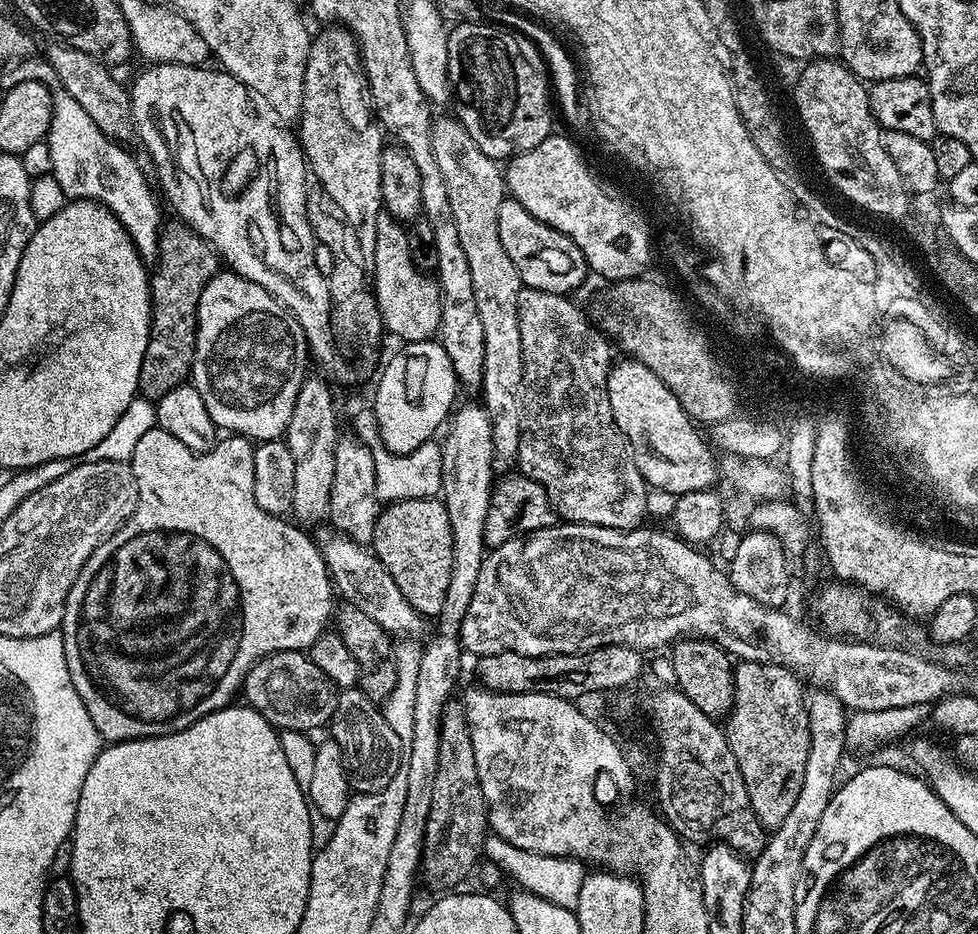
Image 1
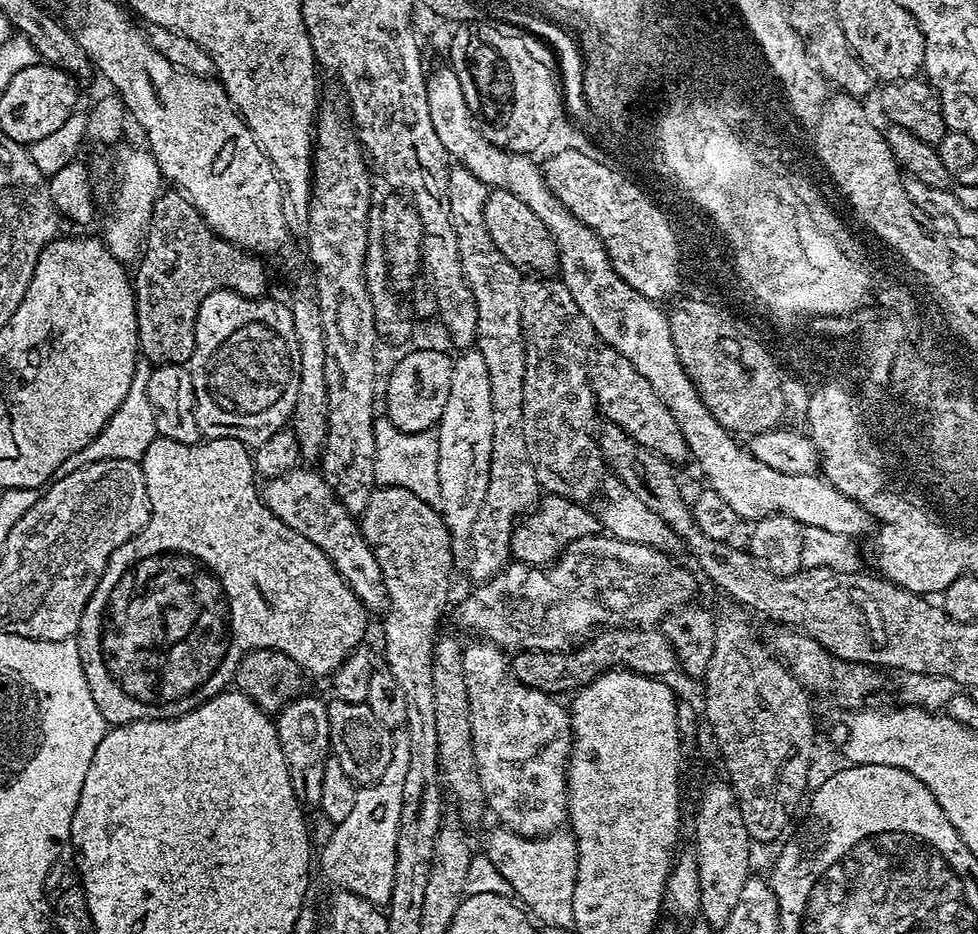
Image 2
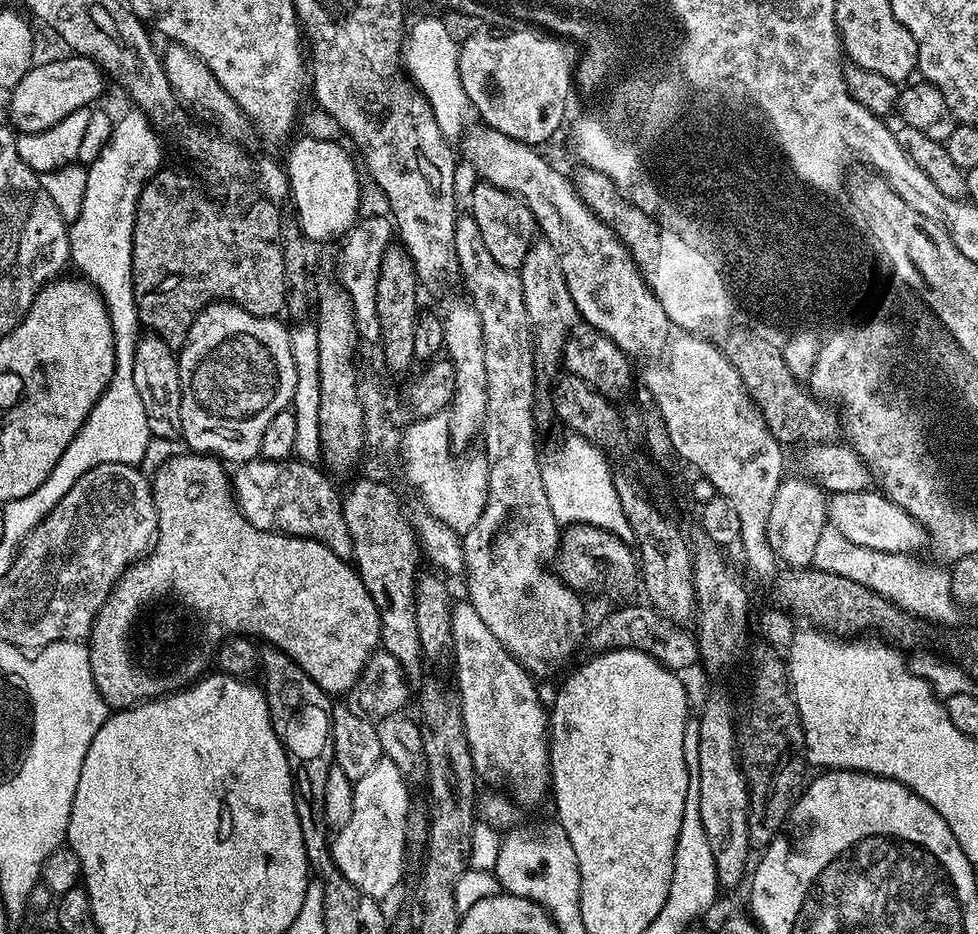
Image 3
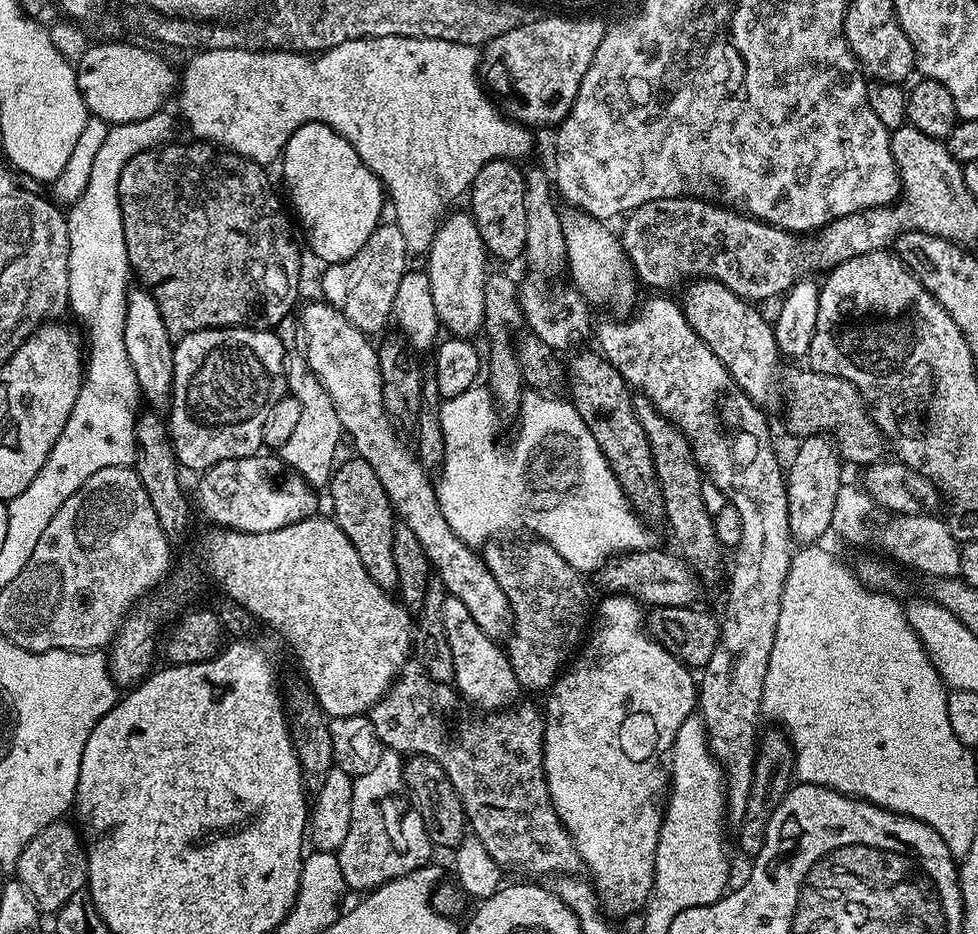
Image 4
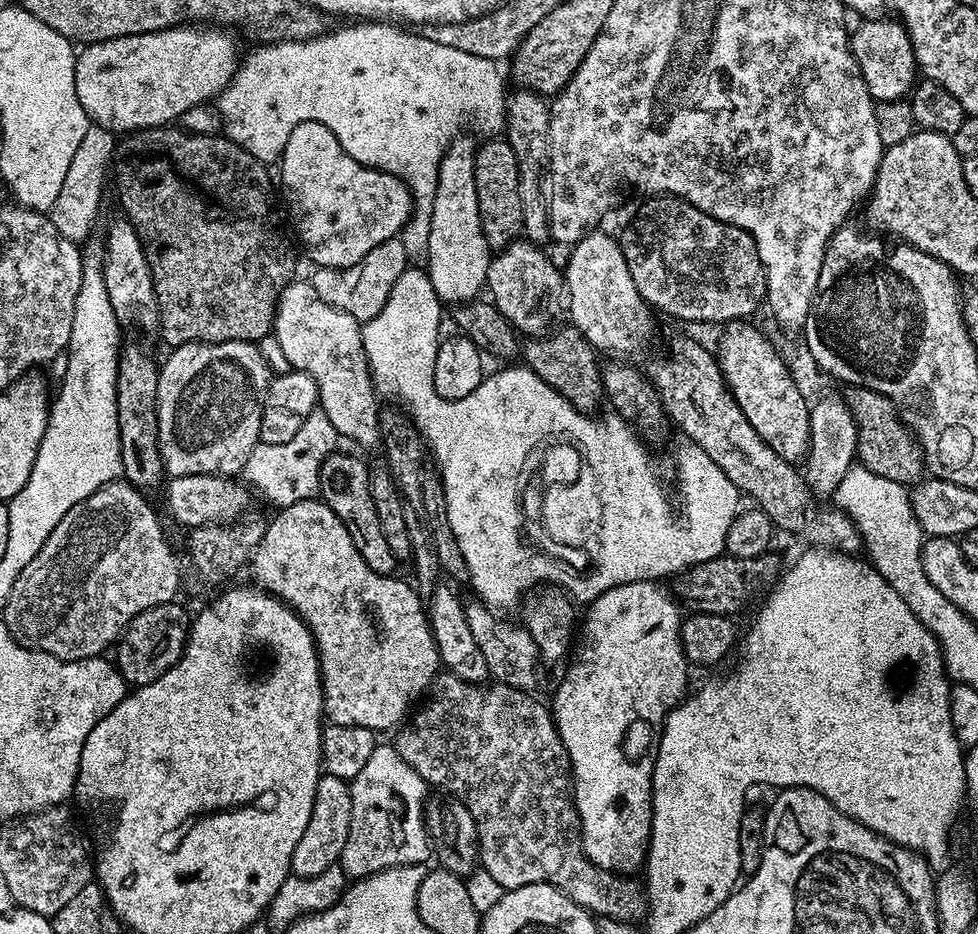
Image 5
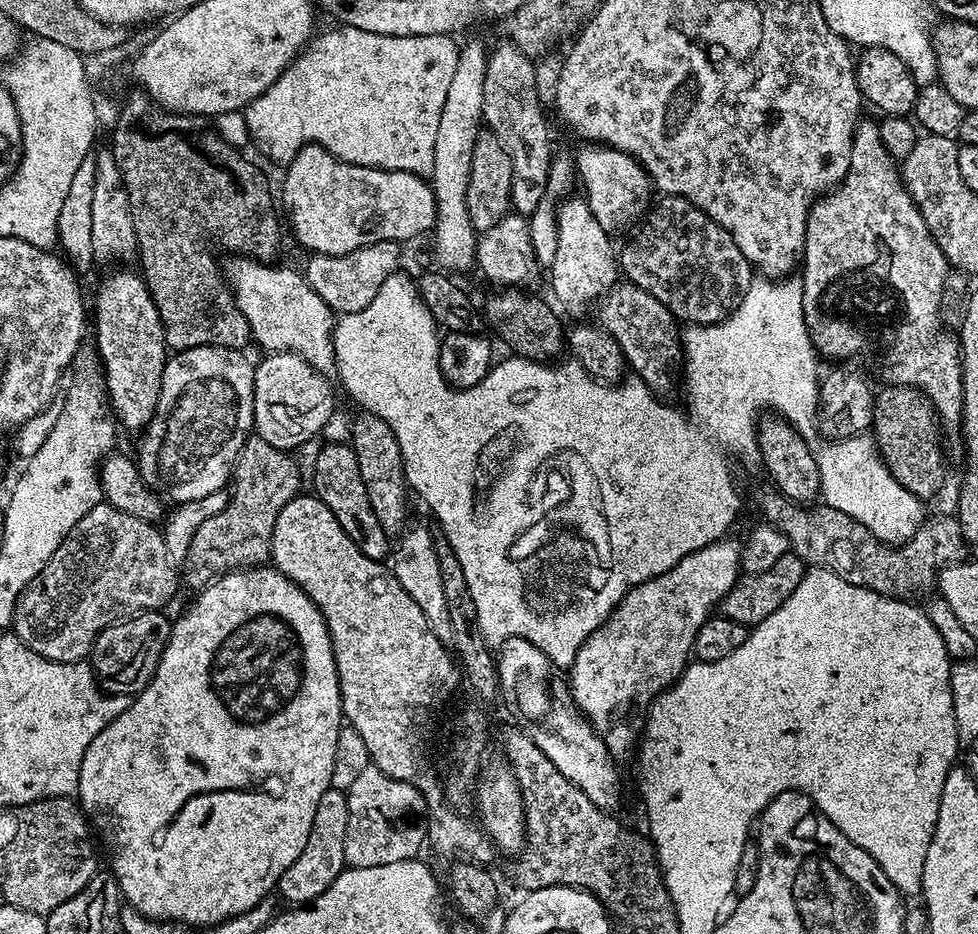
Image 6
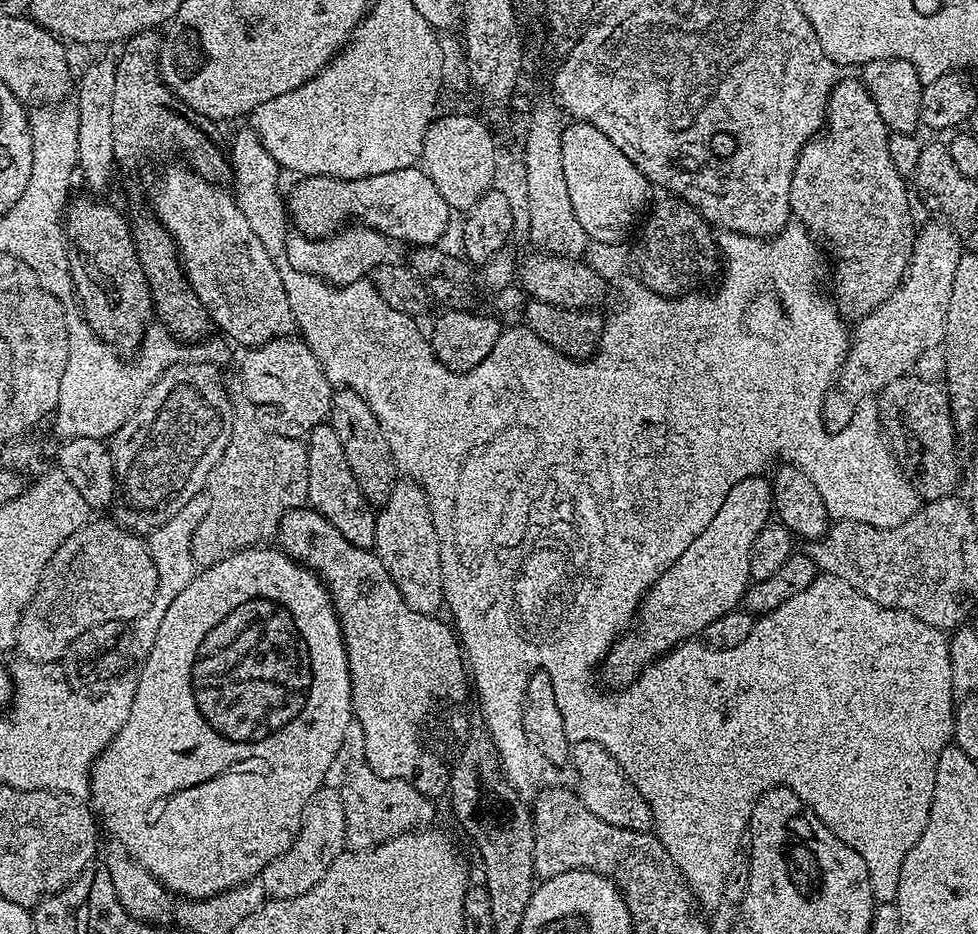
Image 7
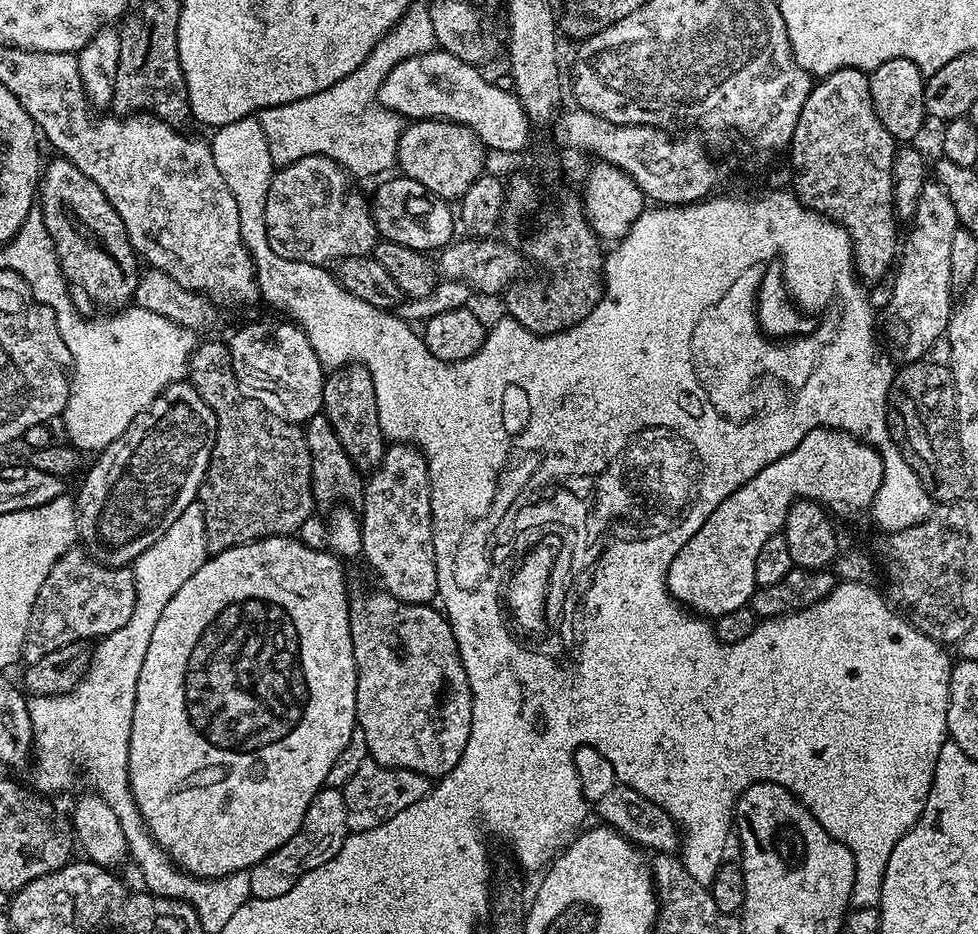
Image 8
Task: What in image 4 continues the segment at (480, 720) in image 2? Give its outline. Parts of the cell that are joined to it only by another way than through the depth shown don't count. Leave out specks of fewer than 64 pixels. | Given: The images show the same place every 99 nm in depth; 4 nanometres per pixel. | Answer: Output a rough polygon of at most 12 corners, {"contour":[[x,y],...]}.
{"contour":[[452,595],[442,622],[455,687],[491,714],[521,687],[501,645]]}

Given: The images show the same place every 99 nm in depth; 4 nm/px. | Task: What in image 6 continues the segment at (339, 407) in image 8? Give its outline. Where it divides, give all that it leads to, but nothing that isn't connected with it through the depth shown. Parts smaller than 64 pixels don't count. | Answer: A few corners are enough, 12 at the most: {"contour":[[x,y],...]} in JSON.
{"contour":[[364,410],[350,443],[370,506],[390,538],[405,531],[404,459],[381,416]]}

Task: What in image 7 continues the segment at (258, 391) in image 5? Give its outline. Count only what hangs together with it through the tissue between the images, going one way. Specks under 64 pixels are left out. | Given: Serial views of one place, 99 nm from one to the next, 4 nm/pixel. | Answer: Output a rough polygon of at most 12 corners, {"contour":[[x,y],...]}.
{"contour":[[212,362],[154,382],[110,440],[124,520],[147,534],[232,437]]}

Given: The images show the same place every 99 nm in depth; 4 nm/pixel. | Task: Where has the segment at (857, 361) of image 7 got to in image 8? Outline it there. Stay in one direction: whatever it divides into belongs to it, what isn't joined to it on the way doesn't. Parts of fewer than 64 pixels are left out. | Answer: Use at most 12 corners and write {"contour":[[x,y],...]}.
{"contour":[[918,194],[882,316],[896,362],[920,362],[948,331],[950,194]]}

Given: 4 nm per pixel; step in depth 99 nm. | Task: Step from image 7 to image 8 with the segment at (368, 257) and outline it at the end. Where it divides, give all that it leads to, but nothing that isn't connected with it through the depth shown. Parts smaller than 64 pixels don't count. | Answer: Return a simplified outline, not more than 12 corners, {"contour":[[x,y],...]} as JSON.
{"contour":[[328,156],[272,173],[270,250],[332,266],[378,241],[369,201]]}

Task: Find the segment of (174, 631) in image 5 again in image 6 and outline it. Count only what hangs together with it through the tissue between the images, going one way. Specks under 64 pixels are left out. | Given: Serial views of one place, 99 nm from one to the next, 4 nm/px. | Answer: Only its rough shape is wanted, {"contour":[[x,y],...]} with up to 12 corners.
{"contour":[[160,610],[107,624],[92,671],[109,693],[152,681],[172,633]]}

